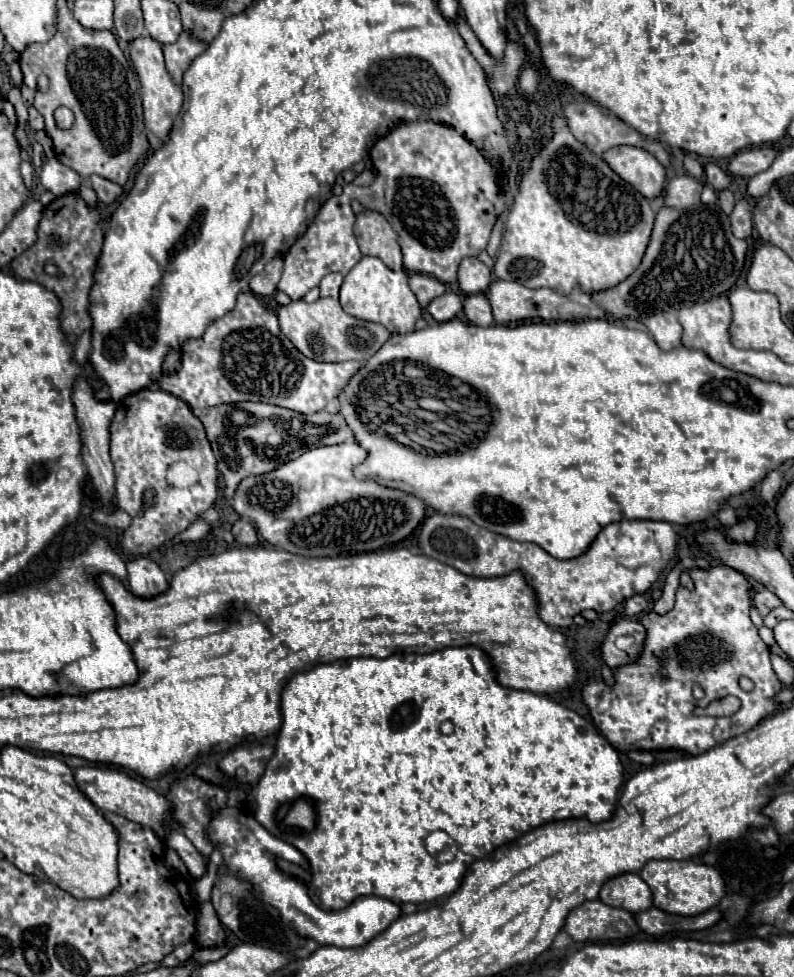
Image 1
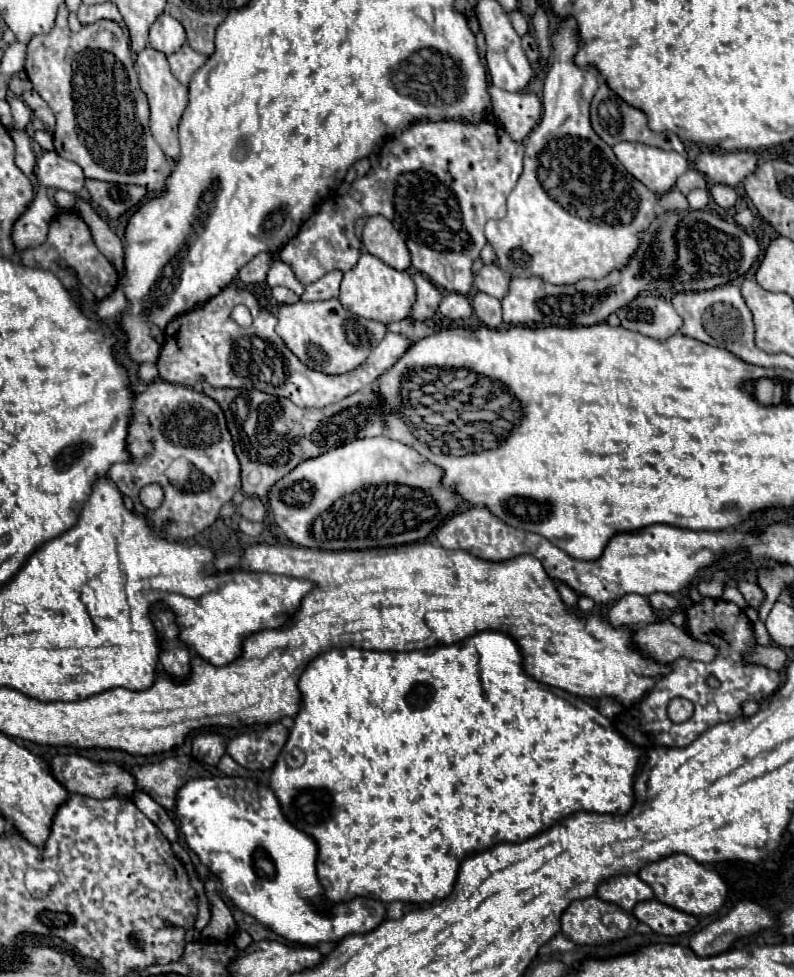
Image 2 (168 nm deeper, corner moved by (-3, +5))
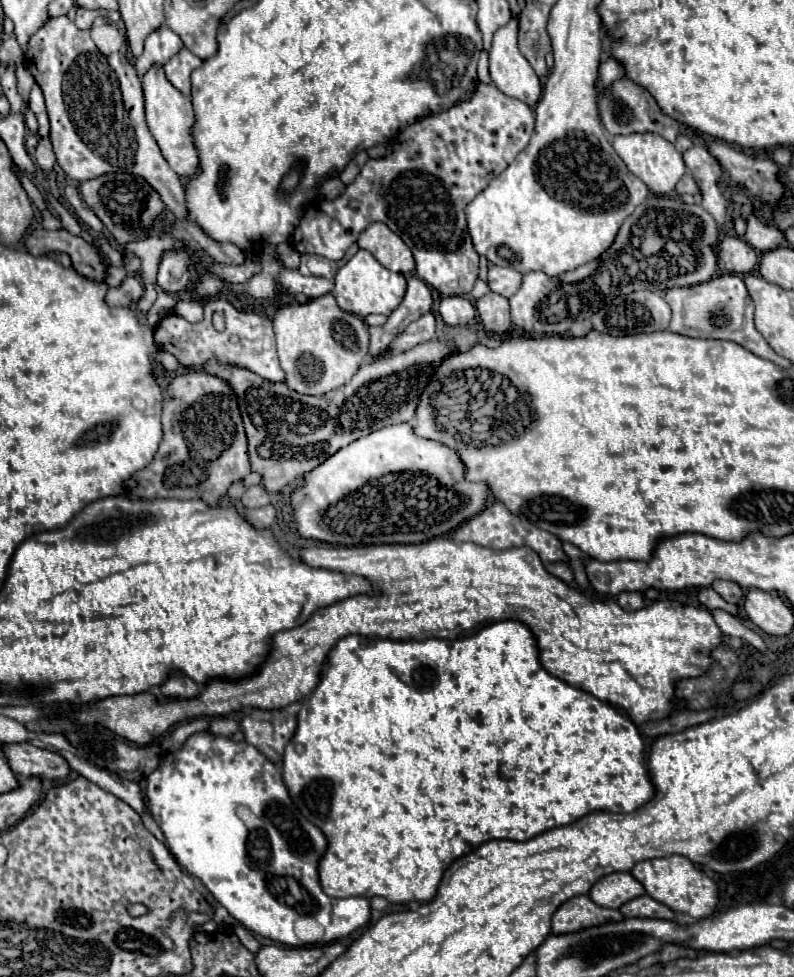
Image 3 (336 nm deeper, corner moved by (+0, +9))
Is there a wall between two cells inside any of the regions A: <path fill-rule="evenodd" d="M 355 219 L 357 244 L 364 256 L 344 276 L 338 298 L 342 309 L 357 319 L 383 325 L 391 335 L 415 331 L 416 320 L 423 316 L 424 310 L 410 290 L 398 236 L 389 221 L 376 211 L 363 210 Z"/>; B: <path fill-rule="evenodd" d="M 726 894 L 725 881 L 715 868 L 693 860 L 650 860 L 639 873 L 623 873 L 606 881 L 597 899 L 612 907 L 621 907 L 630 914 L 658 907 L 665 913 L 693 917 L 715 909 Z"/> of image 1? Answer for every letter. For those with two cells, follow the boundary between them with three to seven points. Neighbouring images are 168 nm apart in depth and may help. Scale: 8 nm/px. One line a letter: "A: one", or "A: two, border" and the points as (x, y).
A: two, border (364, 256), (377, 256), (389, 268), (397, 271), (404, 270)
B: two, border (639, 873), (639, 876), (651, 891), (653, 905)

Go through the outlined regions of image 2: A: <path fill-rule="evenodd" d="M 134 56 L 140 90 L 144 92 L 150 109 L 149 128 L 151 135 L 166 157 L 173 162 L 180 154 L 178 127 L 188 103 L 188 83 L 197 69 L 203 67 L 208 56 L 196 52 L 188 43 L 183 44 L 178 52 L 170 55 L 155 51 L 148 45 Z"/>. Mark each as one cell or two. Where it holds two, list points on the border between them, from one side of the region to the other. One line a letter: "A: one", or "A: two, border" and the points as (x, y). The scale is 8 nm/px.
A: two, border (166, 55), (165, 57), (172, 75), (180, 83), (187, 86)

